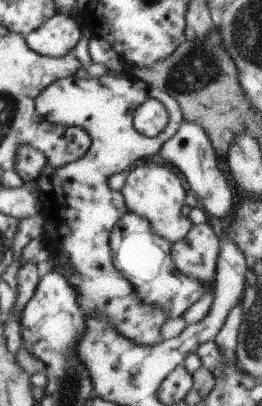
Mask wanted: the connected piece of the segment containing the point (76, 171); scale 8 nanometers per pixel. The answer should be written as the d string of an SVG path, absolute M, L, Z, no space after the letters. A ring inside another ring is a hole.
M109 71L98 78L76 79L70 76L51 83L36 96L35 110L36 115L50 125L77 126L91 137L90 149L80 159L56 170L46 163L37 180L39 199L54 201L56 219L62 219L57 228L62 235L64 257L68 257L68 265L72 265L72 273L64 275L56 256L52 265L54 271L58 271L76 291L76 303L86 315L96 313L100 321L108 321L108 325L112 325L112 329L128 341L154 347L164 341L160 329L168 321L168 313L140 301L140 297L136 297L136 289L112 261L110 232L129 209L122 193L108 187L108 177L131 170L131 166L139 160L156 158L162 145L180 129L183 122L180 105L173 97L144 81ZM148 99L164 104L169 115L166 127L151 138L138 133L133 125L135 109Z

